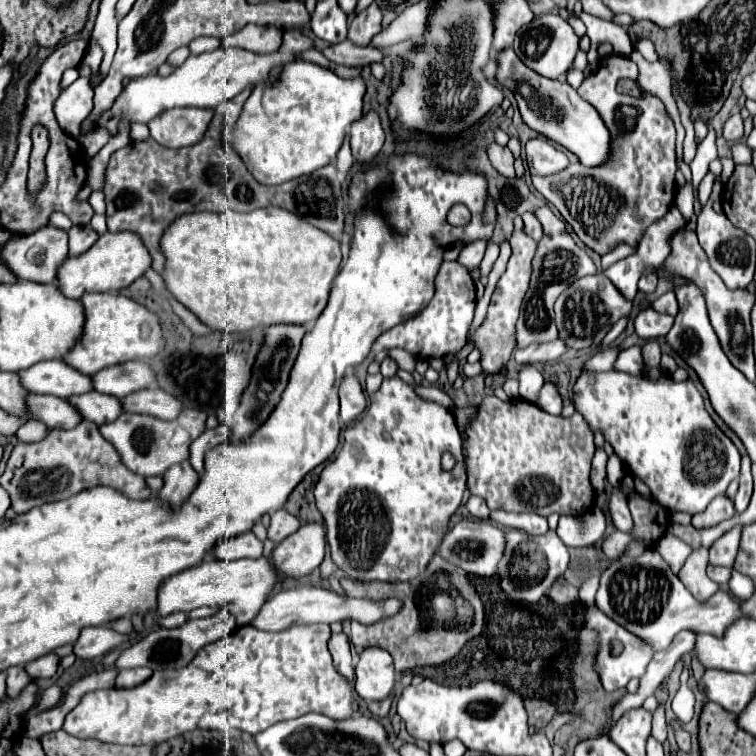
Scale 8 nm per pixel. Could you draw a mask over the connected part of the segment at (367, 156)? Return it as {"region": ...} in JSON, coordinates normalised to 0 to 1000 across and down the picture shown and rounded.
{"region":[[[495,147],[484,149],[474,163],[463,168],[466,205],[474,216],[489,216],[508,192],[508,173]]]}

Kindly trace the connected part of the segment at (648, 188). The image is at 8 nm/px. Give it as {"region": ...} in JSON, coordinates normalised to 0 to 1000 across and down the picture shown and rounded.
{"region":[[[804,73],[794,81],[794,91],[775,102],[770,112],[765,115],[765,126],[775,131],[788,147],[796,152],[802,168],[810,179],[810,208],[802,218],[778,224],[767,216],[757,216],[749,226],[735,229],[730,234],[709,234],[704,231],[704,245],[709,253],[714,253],[741,282],[743,287],[757,298],[759,308],[788,335],[799,337],[804,329],[810,329],[815,321],[828,319],[831,324],[841,324],[854,306],[854,300],[878,287],[886,271],[892,271],[892,261],[897,255],[894,245],[894,171],[892,160],[884,152],[878,136],[873,128],[849,120],[847,128],[831,128],[815,123],[815,110],[820,104],[844,104],[844,89],[839,81],[823,73]]]}

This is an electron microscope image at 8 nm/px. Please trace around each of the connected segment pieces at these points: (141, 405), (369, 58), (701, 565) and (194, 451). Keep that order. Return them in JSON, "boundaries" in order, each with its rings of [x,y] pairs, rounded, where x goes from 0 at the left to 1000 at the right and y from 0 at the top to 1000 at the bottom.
{"boundaries":[[[[198,512],[193,517],[183,517],[177,522],[169,522],[161,528],[161,533],[164,533],[167,544],[201,549],[201,552],[209,552],[217,557],[233,554],[243,541],[243,536],[230,522],[225,522],[209,512]]],[[[464,54],[447,57],[442,62],[429,65],[429,73],[442,81],[444,86],[458,86],[458,89],[483,87],[493,82],[505,82],[508,73],[503,70],[503,65],[495,62],[475,62]]],[[[923,726],[915,729],[913,737],[907,739],[907,745],[902,747],[897,763],[905,771],[905,776],[918,787],[921,795],[931,798],[944,784],[951,780],[947,771],[942,771],[935,762],[934,751],[937,747],[937,729],[935,726]]],[[[288,562],[286,567],[272,567],[251,591],[251,612],[267,628],[270,620],[270,599],[280,591],[299,586],[307,578],[307,571],[299,562]]]]}

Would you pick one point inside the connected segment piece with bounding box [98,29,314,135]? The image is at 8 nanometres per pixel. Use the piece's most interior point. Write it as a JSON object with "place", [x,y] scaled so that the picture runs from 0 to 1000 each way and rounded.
{"place":[271,106]}

